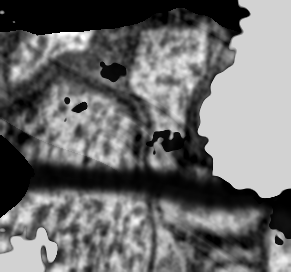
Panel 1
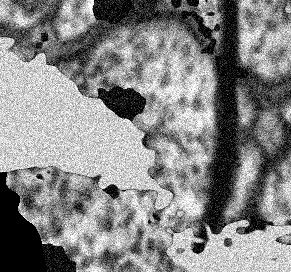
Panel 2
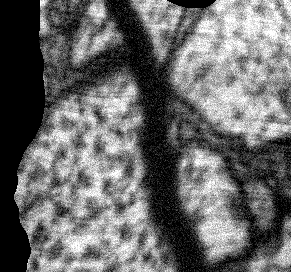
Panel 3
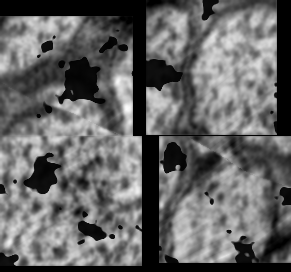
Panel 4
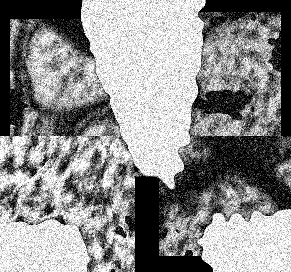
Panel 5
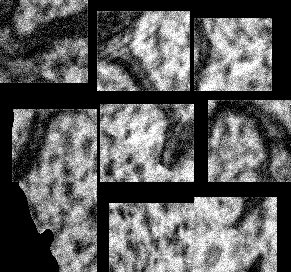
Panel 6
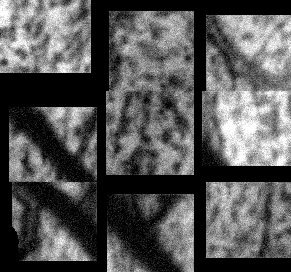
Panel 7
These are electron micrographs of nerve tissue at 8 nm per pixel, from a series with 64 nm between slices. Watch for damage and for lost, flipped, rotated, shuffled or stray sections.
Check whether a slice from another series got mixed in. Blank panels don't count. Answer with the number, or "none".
none

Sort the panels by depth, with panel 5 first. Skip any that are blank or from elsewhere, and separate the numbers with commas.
5, 4, 3, 1, 2, 6, 7

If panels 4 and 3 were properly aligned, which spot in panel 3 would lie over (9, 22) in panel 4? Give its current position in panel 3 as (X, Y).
(86, 24)

